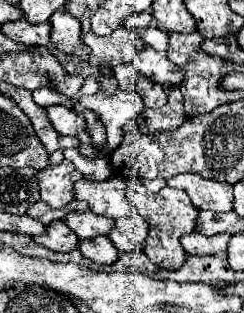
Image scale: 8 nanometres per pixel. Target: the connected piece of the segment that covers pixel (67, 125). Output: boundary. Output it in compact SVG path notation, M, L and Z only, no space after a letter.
M63 105L47 107L47 115L49 115L53 127L61 135L73 135L73 137L81 139L81 145L78 147L78 150L82 155L88 158L98 157L98 151L90 144L91 139L87 125L81 115L77 115L73 109L67 109Z

